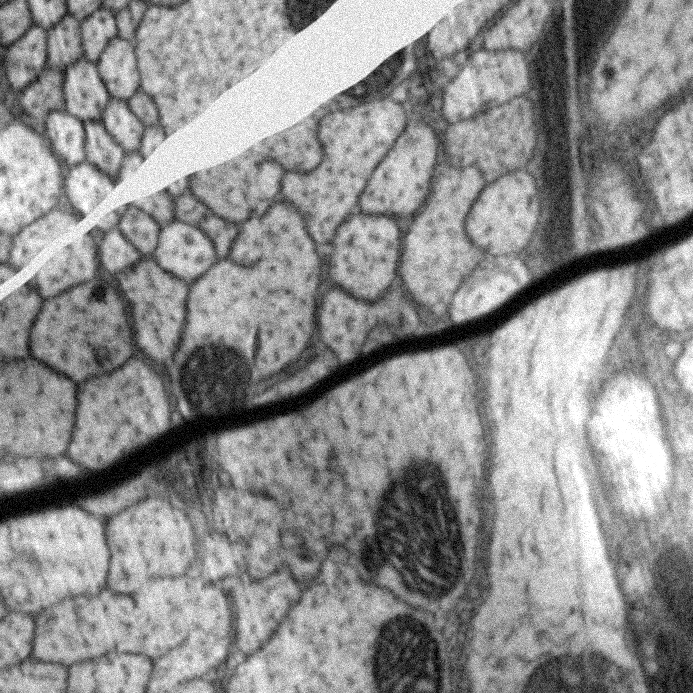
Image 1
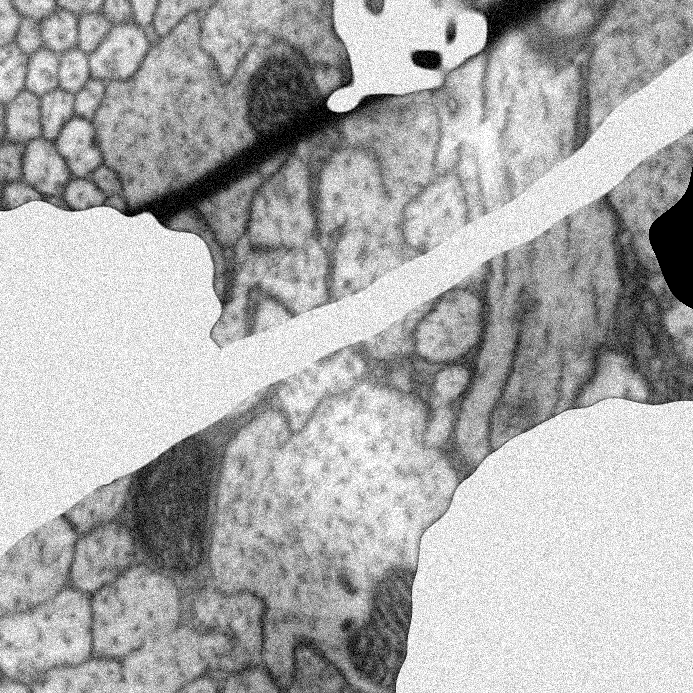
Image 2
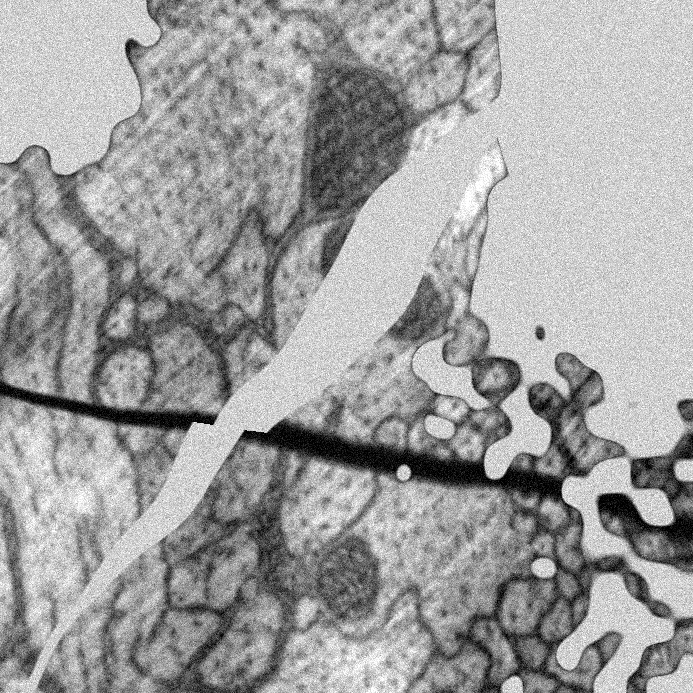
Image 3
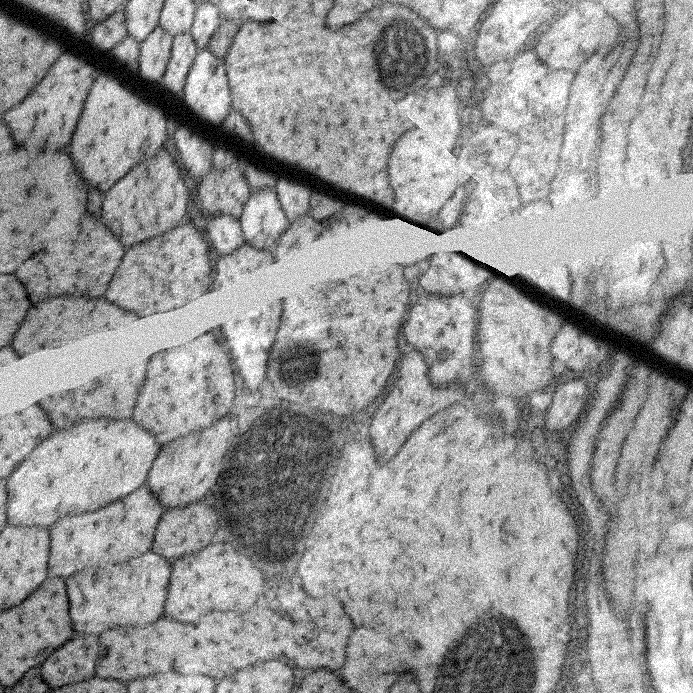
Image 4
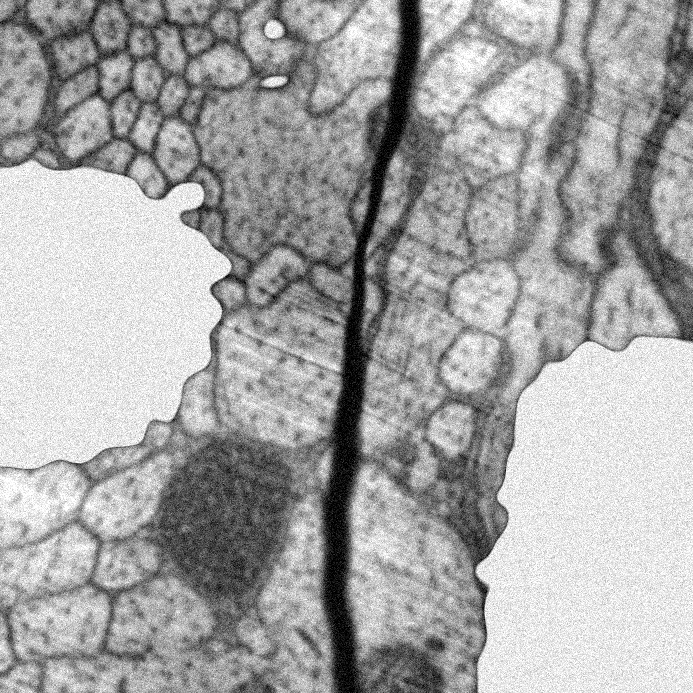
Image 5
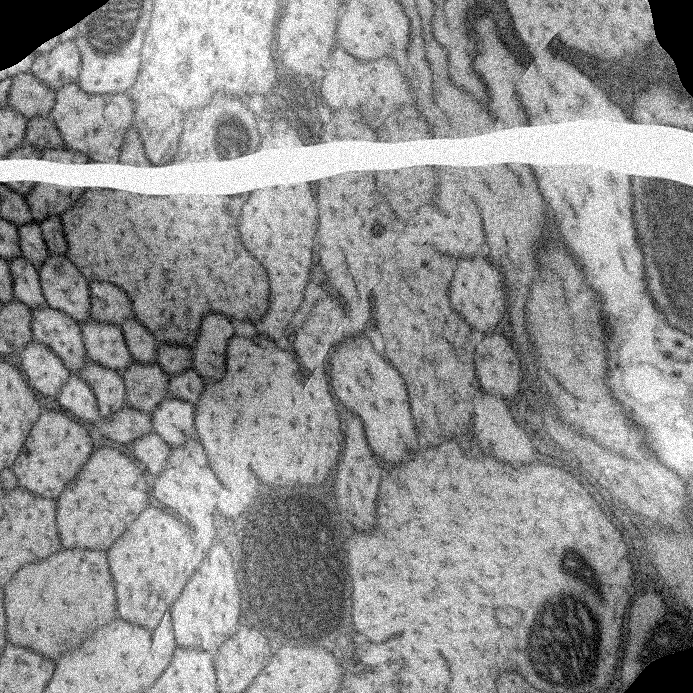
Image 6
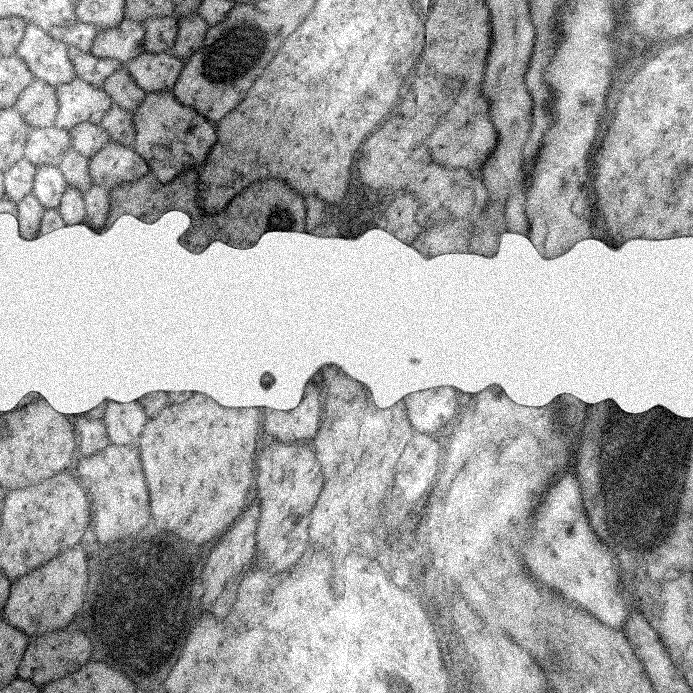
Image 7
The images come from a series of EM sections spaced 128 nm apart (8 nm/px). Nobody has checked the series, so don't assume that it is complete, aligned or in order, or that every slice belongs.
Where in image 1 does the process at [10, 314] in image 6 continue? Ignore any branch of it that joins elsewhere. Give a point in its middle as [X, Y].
[46, 95]

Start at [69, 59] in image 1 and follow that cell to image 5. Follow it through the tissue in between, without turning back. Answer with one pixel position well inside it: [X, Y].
[124, 108]

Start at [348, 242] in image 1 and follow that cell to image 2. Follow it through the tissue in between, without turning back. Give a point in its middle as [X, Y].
[295, 274]

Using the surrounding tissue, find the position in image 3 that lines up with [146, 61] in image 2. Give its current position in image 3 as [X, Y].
[499, 614]

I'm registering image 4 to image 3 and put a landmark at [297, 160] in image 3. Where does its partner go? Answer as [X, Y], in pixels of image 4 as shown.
[331, 474]

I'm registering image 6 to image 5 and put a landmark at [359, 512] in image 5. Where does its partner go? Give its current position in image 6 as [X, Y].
[454, 480]

